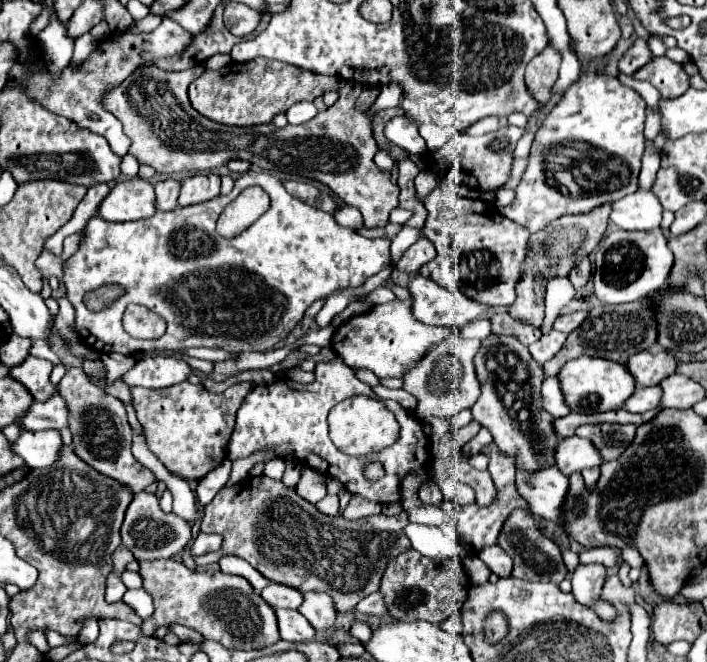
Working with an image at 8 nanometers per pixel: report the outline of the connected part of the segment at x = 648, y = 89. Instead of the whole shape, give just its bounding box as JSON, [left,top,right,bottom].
[618,73,660,109]

